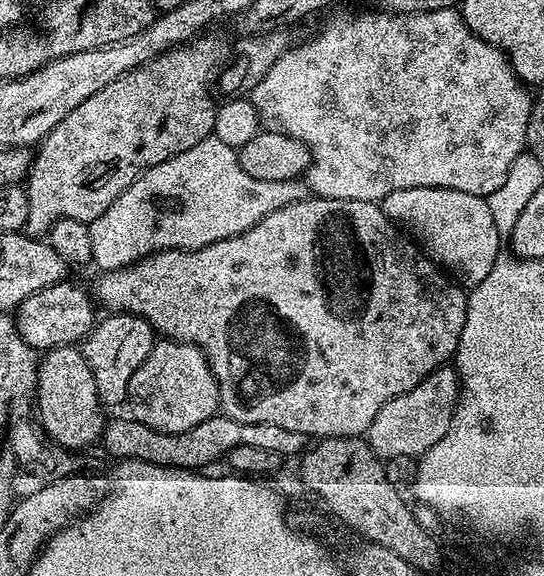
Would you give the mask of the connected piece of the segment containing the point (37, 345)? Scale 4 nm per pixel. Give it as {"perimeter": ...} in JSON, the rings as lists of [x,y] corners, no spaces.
{"perimeter":[[[63,280],[48,288],[40,288],[40,292],[28,296],[28,300],[21,302],[17,308],[16,321],[20,336],[24,344],[28,344],[36,352],[81,343],[94,326],[96,306],[87,287],[85,290],[84,287],[70,281]]]}

